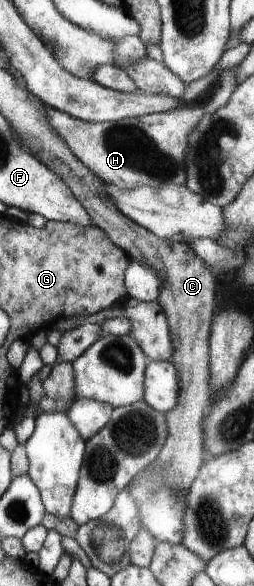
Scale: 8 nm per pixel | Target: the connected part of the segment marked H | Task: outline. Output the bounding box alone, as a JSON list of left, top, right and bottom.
[46,67,235,189]

